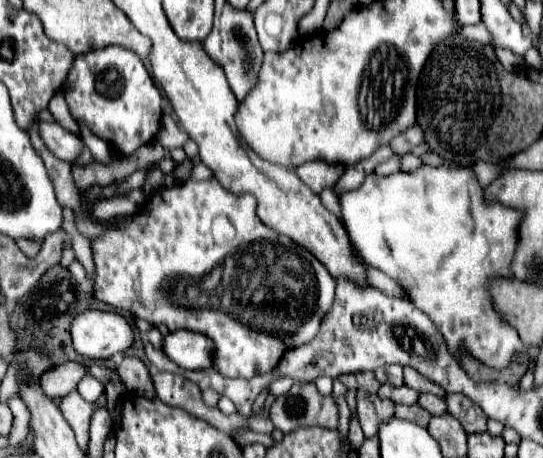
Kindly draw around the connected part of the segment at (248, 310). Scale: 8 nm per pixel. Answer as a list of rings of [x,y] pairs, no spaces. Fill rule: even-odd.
[[[216,178],[202,182],[188,180],[170,188],[170,214],[166,218],[166,208],[162,208],[164,216],[156,216],[156,220],[150,216],[150,208],[142,208],[134,216],[116,216],[98,222],[94,204],[96,202],[88,198],[88,192],[80,192],[80,214],[74,214],[74,218],[84,216],[102,226],[102,234],[90,240],[96,272],[94,296],[118,310],[148,320],[154,326],[166,324],[172,332],[184,328],[210,336],[216,344],[214,368],[224,376],[252,378],[270,372],[288,350],[308,344],[318,336],[320,324],[334,302],[336,280],[308,250],[264,226],[256,214],[256,200],[250,194],[230,194]],[[218,216],[228,218],[234,228],[234,236],[228,242],[216,242],[212,234]]]

